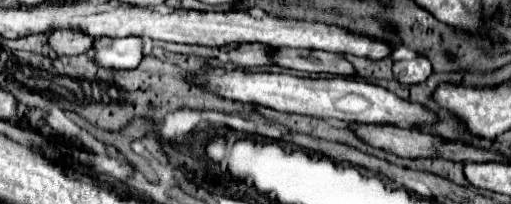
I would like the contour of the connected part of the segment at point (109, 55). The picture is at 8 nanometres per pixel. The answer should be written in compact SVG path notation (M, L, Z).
M100 37L94 43L96 55L94 59L106 69L134 69L140 65L142 39L140 37Z

